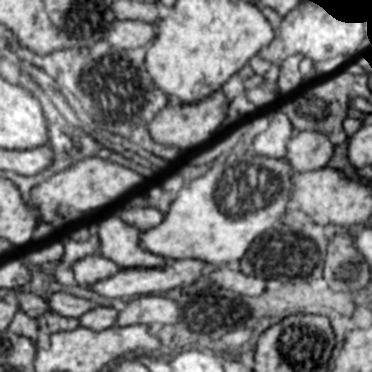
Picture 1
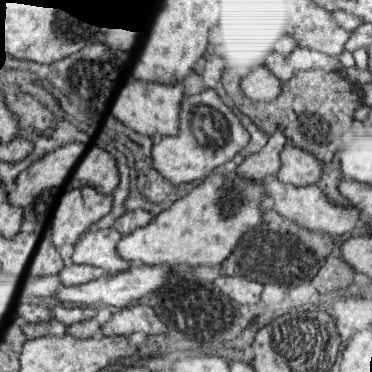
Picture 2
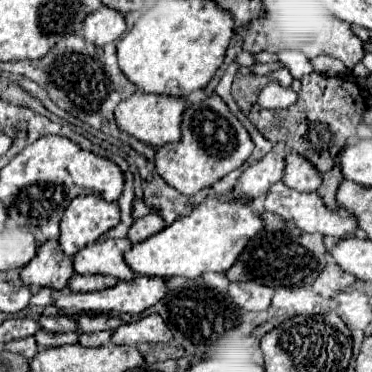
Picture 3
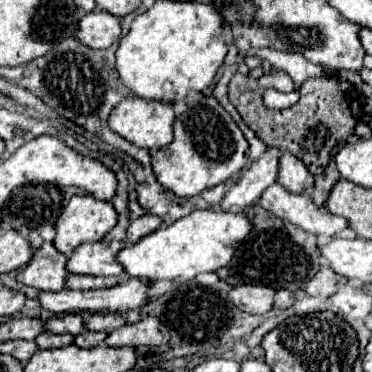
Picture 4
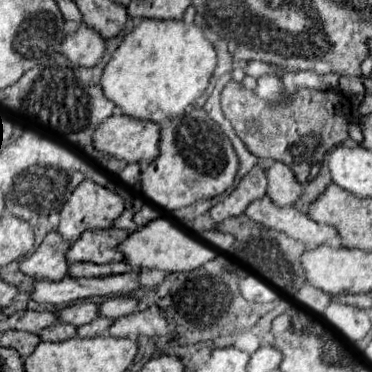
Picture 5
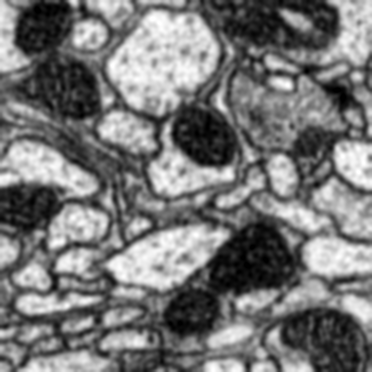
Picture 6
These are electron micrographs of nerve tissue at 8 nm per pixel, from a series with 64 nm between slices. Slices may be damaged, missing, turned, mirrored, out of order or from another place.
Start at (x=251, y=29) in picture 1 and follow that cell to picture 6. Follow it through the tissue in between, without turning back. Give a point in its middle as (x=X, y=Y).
(x=170, y=54)

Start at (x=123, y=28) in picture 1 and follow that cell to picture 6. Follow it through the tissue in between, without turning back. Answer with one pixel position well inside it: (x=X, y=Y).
(x=87, y=34)

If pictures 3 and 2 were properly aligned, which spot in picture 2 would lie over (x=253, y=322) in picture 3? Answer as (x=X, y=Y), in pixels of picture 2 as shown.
(x=246, y=318)

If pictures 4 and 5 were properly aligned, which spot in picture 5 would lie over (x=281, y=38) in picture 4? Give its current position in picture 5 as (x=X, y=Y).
(x=276, y=46)

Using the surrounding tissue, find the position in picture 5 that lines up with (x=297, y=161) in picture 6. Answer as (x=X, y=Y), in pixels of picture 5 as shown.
(x=291, y=170)

